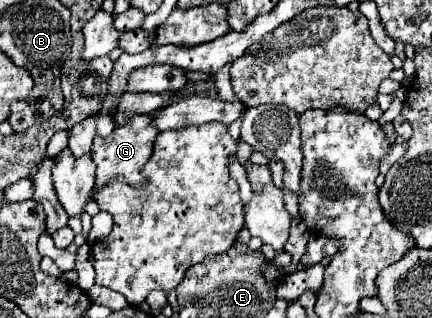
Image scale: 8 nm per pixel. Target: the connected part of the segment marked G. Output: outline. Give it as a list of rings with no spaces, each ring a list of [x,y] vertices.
[[[133,116],[129,120],[129,124],[117,126],[109,136],[95,138],[95,144],[93,144],[93,160],[97,164],[95,190],[101,190],[107,184],[107,180],[115,174],[125,176],[131,186],[141,188],[145,184],[145,180],[141,176],[141,168],[151,158],[153,142],[155,142],[155,136],[159,134],[159,130],[155,126],[151,126],[151,120],[153,120],[153,116]]]

